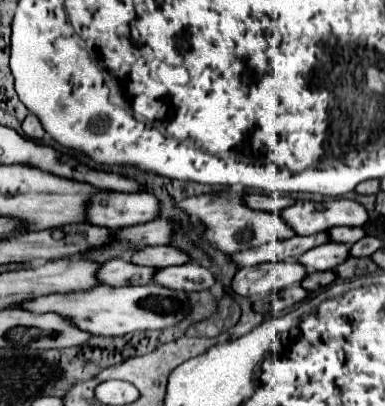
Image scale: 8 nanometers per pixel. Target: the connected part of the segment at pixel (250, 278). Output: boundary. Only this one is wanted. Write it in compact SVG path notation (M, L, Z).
M295 259L279 263L261 263L239 269L233 279L233 291L243 297L265 295L301 283L305 275L307 269L303 269L303 265L299 265Z

